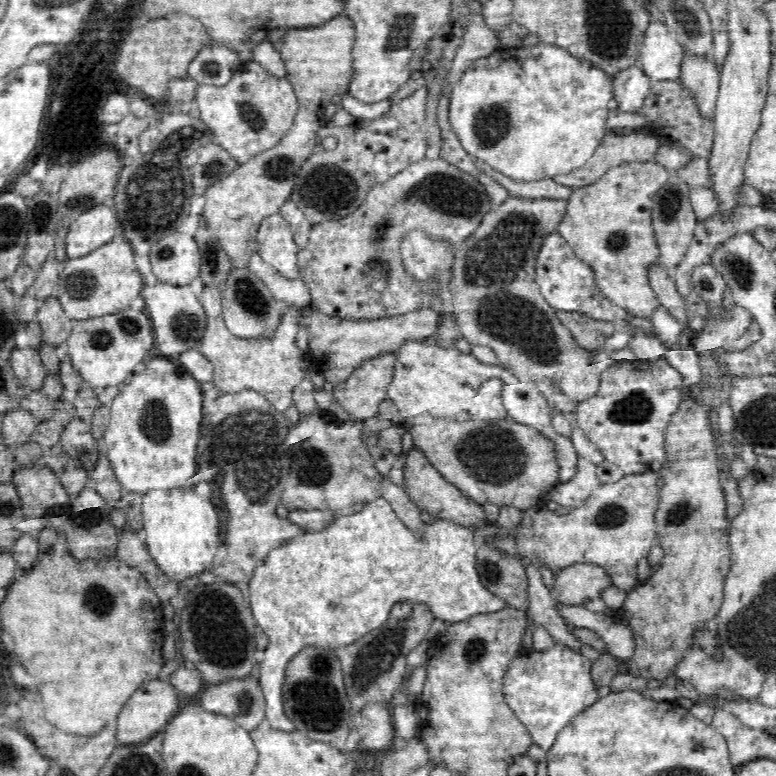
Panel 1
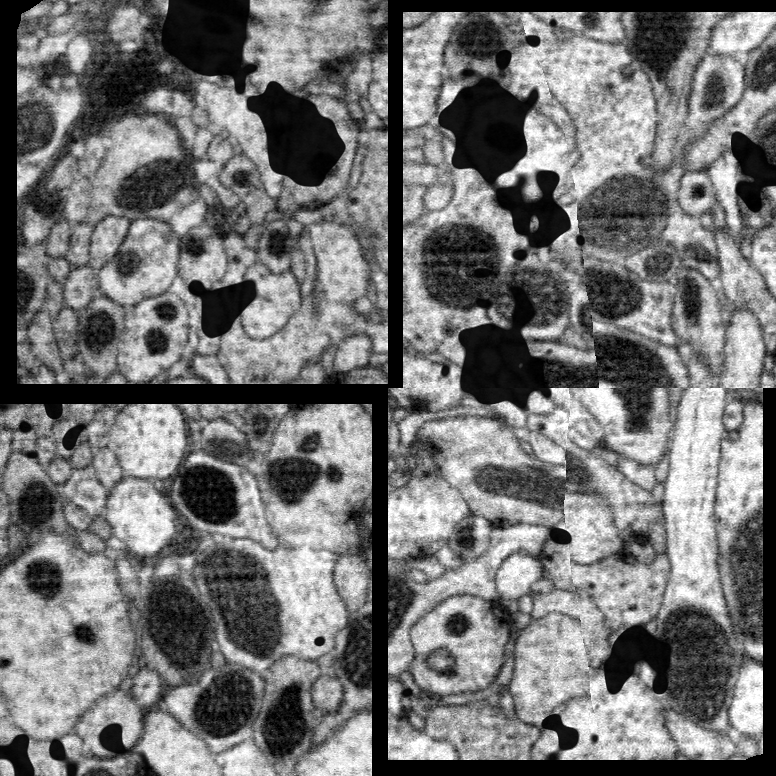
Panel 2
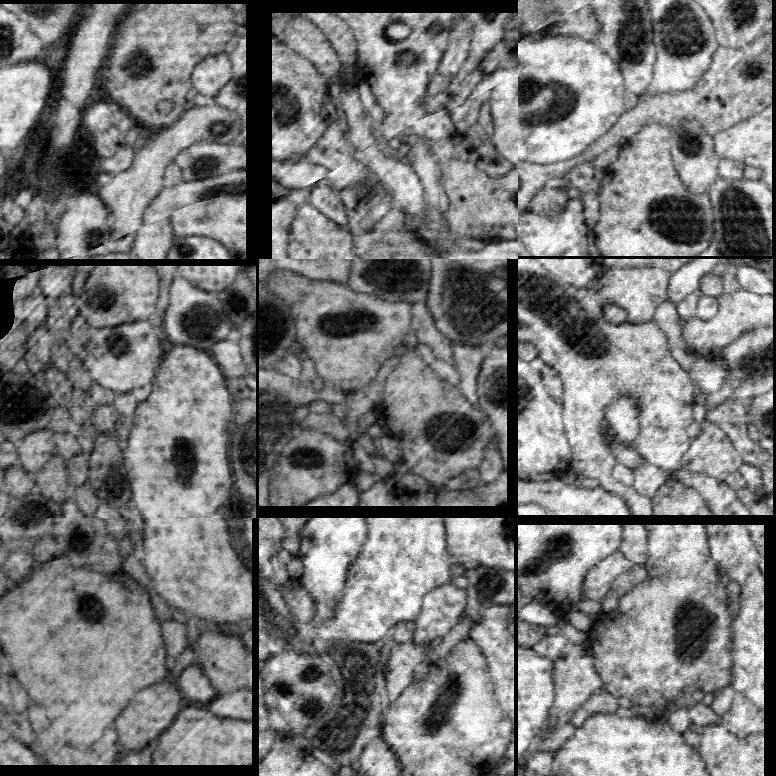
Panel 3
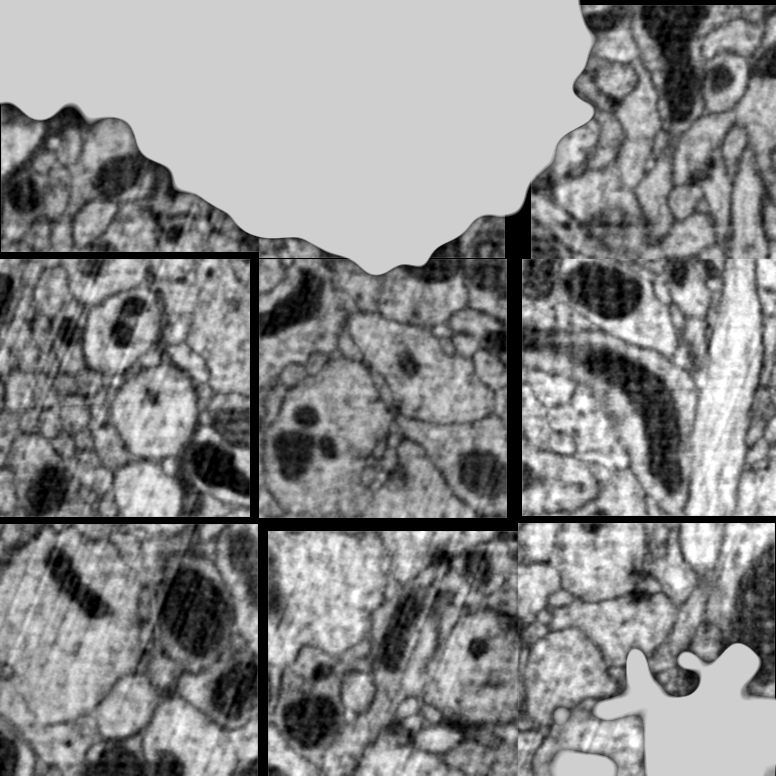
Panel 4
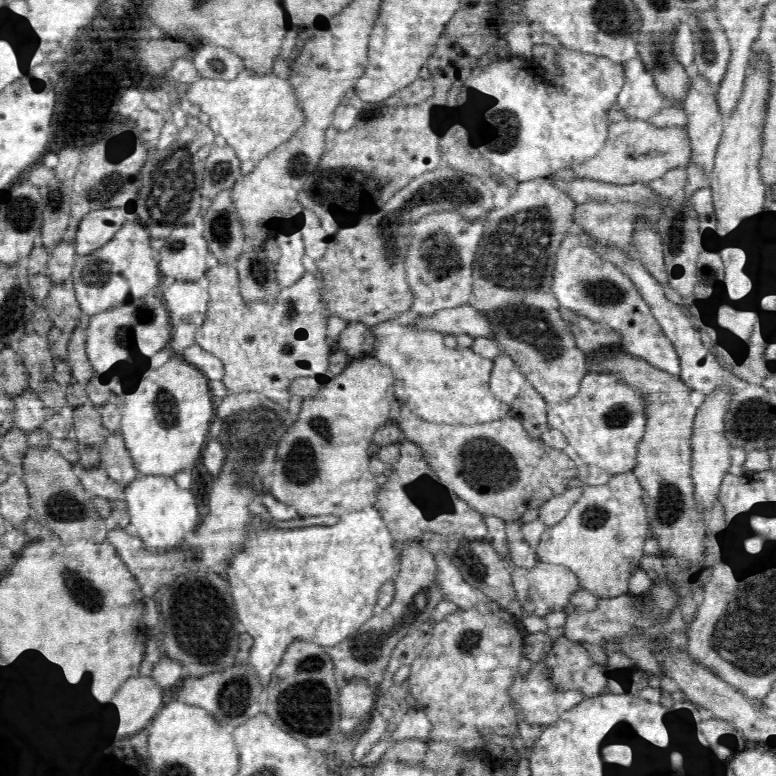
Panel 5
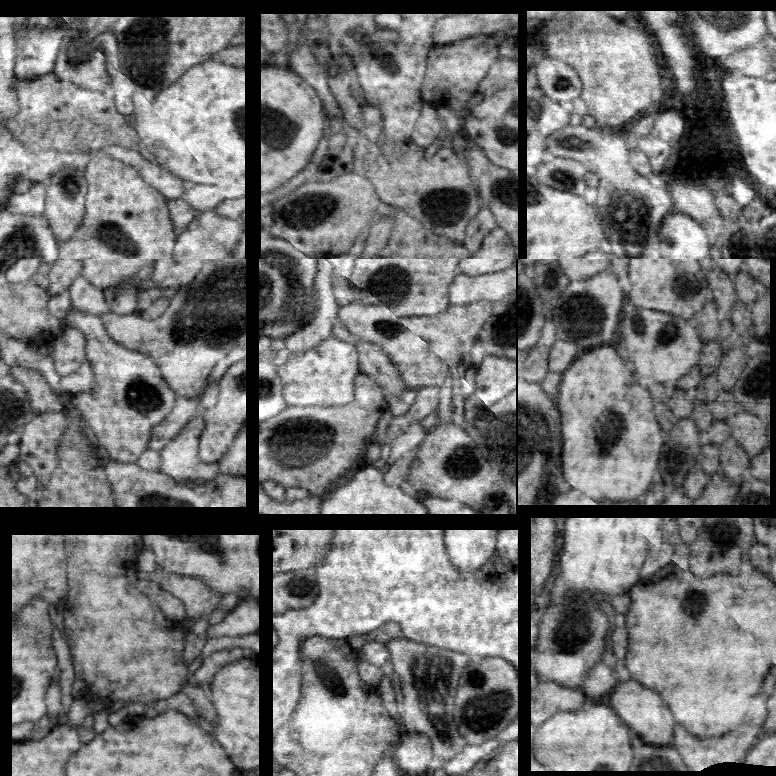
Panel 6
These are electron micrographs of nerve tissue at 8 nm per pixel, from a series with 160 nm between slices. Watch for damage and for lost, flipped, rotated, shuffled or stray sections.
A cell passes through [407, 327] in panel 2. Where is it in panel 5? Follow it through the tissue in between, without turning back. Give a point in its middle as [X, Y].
[440, 263]

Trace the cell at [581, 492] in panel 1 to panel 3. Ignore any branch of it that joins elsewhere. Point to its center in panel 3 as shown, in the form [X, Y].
[485, 284]

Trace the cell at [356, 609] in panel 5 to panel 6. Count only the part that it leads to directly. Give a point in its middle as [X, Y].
[388, 563]

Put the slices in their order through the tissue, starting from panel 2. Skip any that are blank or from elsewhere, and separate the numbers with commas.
2, 4, 5, 1, 6, 3

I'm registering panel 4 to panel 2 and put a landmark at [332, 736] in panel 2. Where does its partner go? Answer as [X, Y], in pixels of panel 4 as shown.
[355, 719]

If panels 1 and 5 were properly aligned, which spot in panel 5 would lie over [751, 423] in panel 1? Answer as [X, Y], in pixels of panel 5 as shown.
[739, 426]

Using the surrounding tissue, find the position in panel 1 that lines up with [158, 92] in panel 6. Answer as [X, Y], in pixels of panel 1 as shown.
[599, 71]

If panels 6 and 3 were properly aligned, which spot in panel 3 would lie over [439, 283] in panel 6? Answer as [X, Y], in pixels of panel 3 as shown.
[344, 262]

